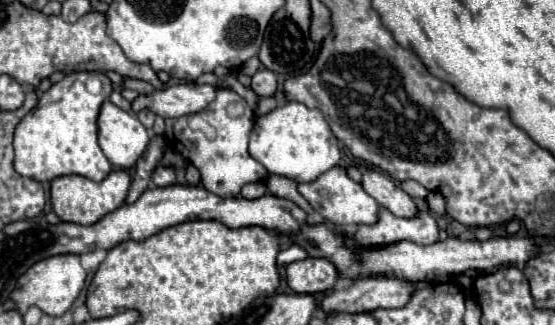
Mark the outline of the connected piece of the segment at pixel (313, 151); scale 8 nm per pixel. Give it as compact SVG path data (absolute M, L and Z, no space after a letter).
M287 102L279 108L275 108L273 112L257 118L255 128L251 132L251 140L249 140L249 154L265 166L265 170L269 174L277 174L277 176L285 176L289 180L295 182L313 182L317 180L317 176L321 176L321 172L327 172L329 168L339 164L341 152L339 152L339 142L333 136L331 128L327 126L323 114L317 108L307 108L301 102Z

